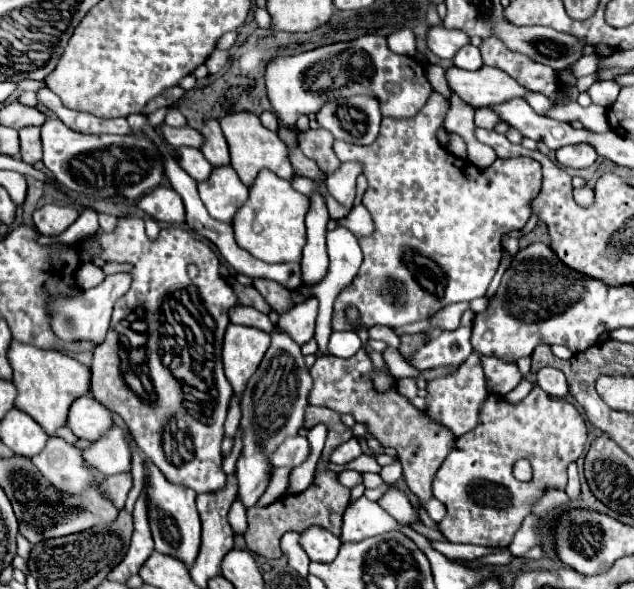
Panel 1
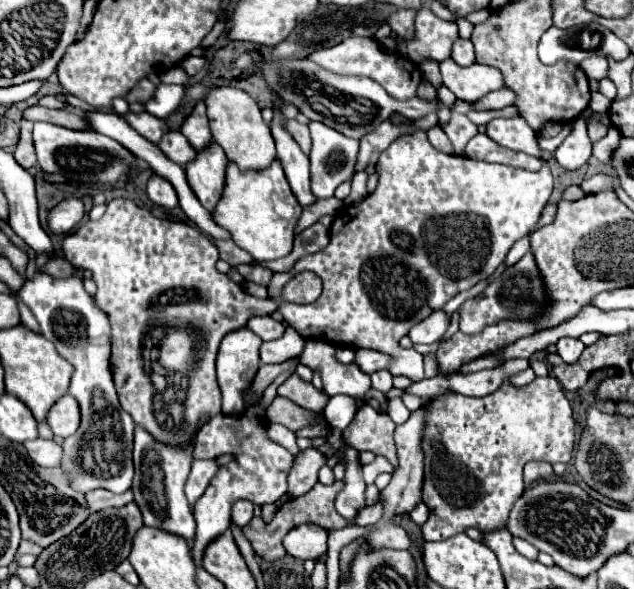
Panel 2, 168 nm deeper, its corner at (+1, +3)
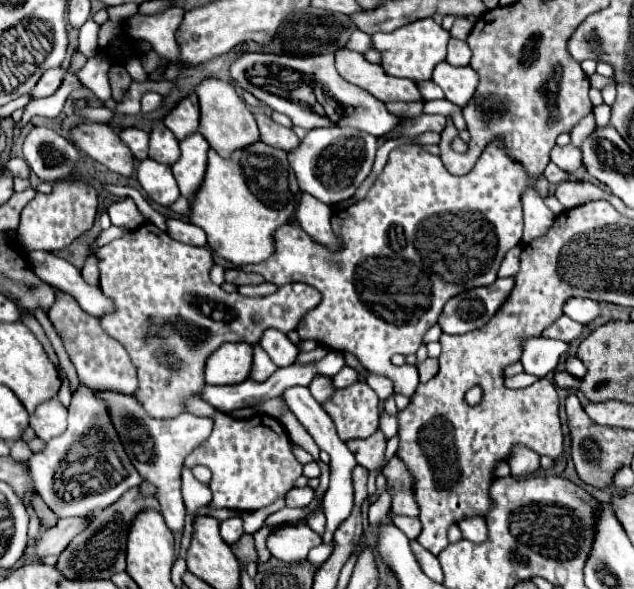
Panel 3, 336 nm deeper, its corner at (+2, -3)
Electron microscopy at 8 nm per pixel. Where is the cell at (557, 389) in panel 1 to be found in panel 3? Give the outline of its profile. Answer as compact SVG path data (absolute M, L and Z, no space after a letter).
M543 336L523 338L521 340L521 350L523 352L521 352L519 362L523 364L523 370L527 374L543 378L557 368L559 358L569 347L569 343L543 338Z

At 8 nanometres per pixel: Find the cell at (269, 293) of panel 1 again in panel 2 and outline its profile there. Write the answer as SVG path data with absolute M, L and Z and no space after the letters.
M242 264L238 266L238 272L248 280L248 282L254 282L254 284L262 284L262 286L268 286L274 272L268 270L266 266L250 266L250 264Z

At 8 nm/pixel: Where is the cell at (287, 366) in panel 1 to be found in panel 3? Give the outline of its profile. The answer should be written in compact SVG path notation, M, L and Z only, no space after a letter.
M233 516L233 518L227 518L221 522L221 538L229 546L233 546L241 536L243 536L243 522L239 516Z

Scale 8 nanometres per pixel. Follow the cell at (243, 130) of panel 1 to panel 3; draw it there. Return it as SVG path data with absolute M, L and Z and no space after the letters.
M207 78L195 88L199 96L199 134L205 136L209 146L217 150L221 156L231 156L237 146L249 146L251 142L259 140L259 128L255 126L255 118L247 104L239 98L233 84L217 78Z

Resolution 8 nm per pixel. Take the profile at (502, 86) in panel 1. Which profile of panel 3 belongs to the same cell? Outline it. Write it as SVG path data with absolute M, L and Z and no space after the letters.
M439 62L433 70L433 82L441 86L445 98L457 106L465 106L479 84L479 78L471 66L451 66L447 62Z

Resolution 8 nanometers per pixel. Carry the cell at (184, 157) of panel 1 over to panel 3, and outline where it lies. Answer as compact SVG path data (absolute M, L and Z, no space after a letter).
M161 122L153 124L149 132L149 158L167 166L171 166L175 158L179 158L179 140Z

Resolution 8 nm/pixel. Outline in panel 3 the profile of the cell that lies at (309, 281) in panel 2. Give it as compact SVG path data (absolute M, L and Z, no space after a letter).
M145 222L141 228L113 240L111 244L99 248L95 254L101 270L99 286L103 294L115 300L117 312L103 316L101 326L111 338L123 344L129 352L137 374L139 374L139 402L155 418L171 418L183 412L183 398L195 396L205 384L203 366L207 356L225 342L247 342L251 346L259 344L267 328L275 328L283 334L297 330L301 318L321 302L321 292L309 284L285 284L275 294L263 298L247 298L241 294L227 294L221 286L209 280L209 268L213 266L213 256L207 248L195 248L173 240L169 234L161 232L155 224Z

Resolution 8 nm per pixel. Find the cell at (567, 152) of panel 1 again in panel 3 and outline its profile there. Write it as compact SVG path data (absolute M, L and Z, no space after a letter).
M569 144L569 146L555 146L551 150L551 162L557 164L567 174L573 174L575 170L579 170L583 166L579 148L575 148L573 144Z

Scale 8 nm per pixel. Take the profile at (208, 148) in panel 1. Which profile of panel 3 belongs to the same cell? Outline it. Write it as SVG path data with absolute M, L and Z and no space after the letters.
M191 92L179 104L165 116L165 126L179 138L183 140L185 134L193 134L199 128L199 102L197 94Z

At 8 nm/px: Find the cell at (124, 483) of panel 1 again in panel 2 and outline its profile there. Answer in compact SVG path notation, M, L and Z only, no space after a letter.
M96 488L94 492L86 494L86 500L88 500L88 508L92 508L92 512L98 512L98 510L106 510L106 508L120 508L120 506L132 502L134 495L131 489L126 490L124 494L114 494L110 490Z

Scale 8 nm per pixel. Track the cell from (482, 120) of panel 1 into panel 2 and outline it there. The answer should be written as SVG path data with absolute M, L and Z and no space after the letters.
M452 116L442 130L448 134L452 146L456 148L456 154L464 154L464 146L468 140L478 132L478 126L468 116Z

